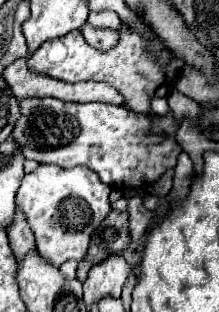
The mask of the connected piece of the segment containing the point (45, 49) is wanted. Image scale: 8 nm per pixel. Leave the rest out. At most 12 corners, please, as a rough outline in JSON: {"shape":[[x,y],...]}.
{"shape":[[126,22],[96,50],[80,30],[44,42],[32,72],[112,84],[126,108],[150,112],[168,64]]}

